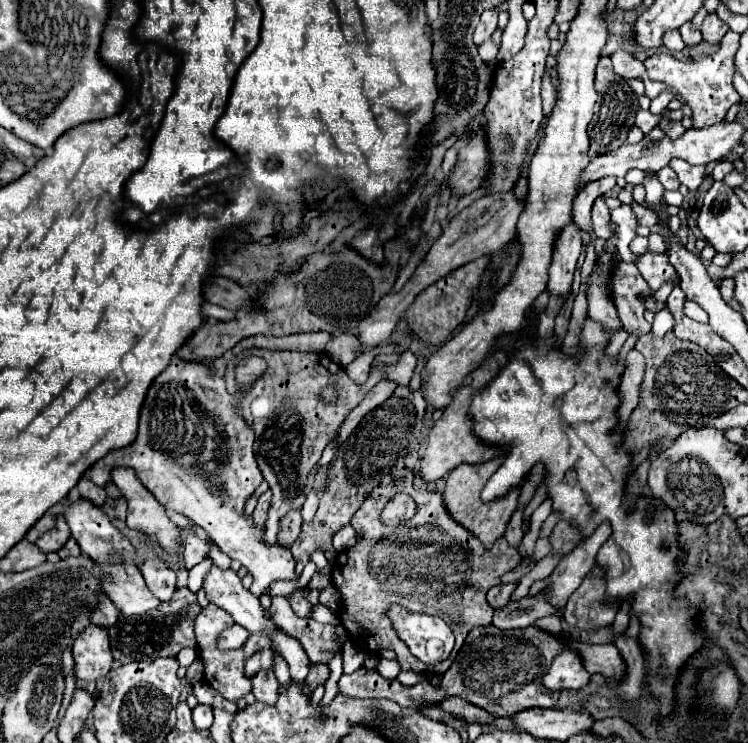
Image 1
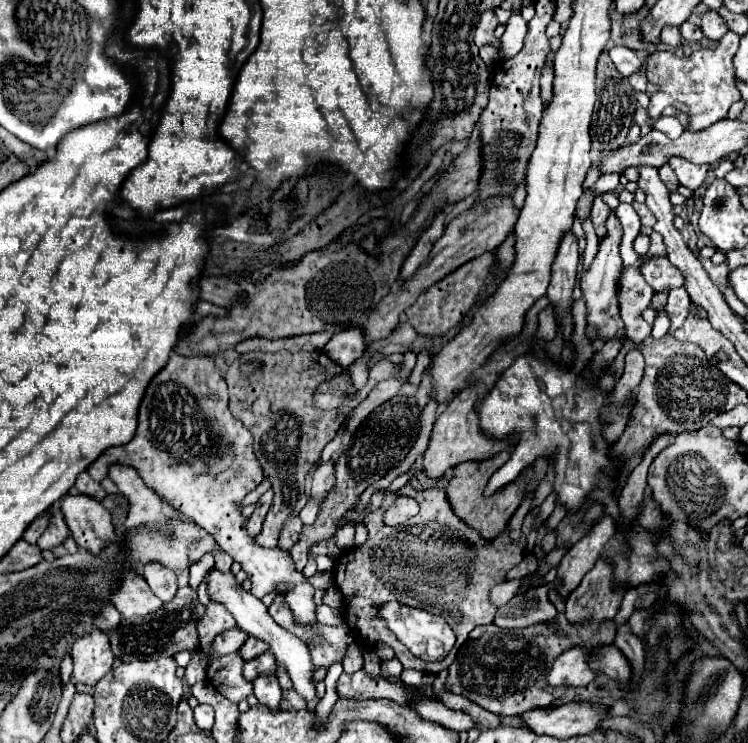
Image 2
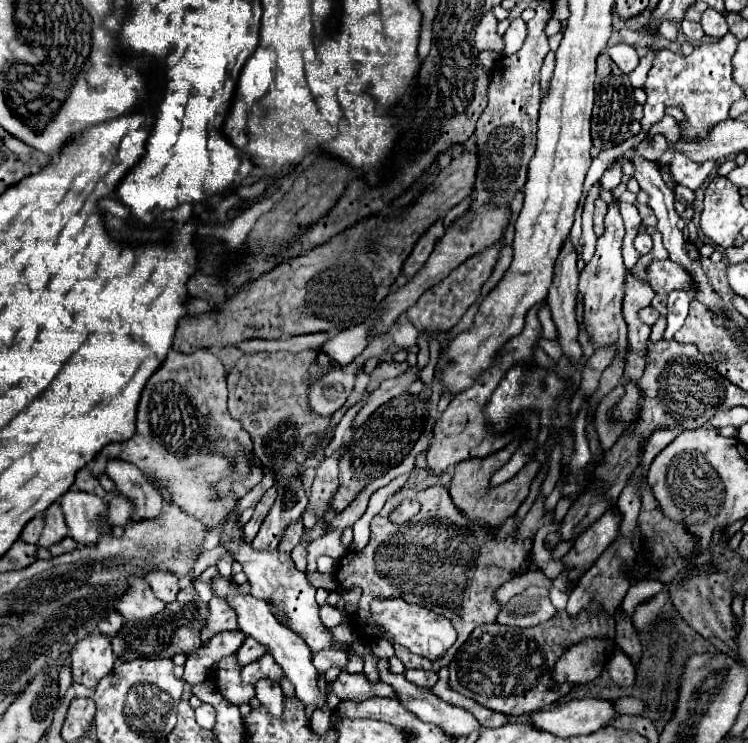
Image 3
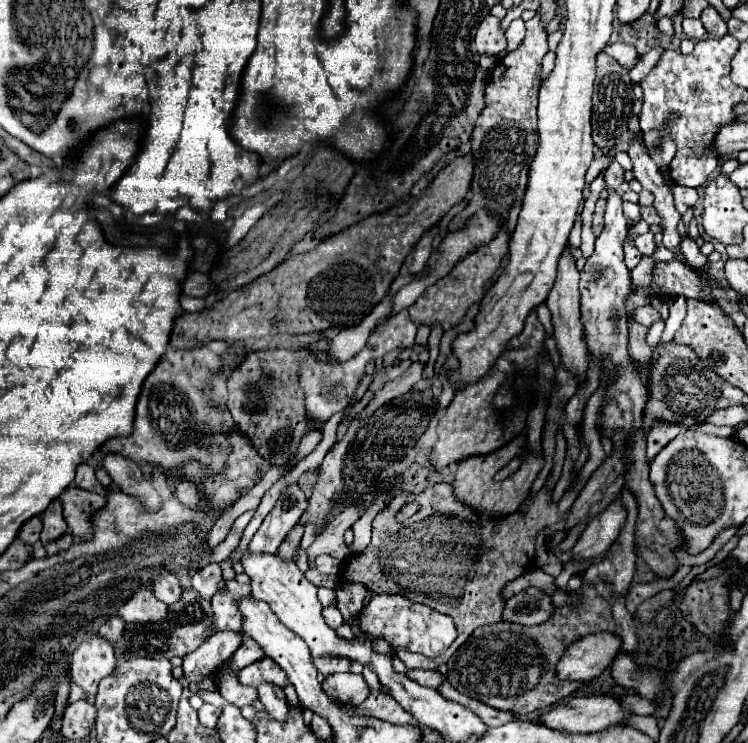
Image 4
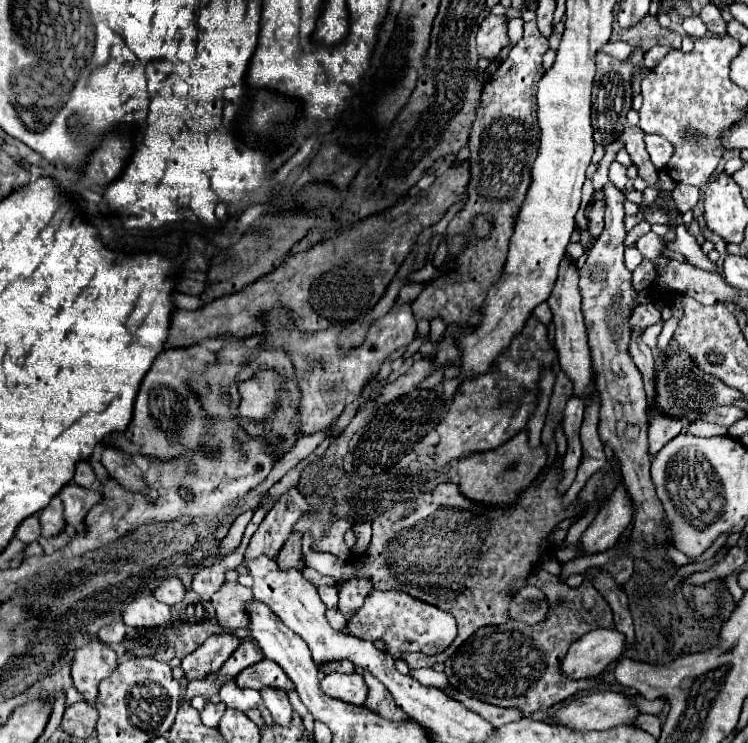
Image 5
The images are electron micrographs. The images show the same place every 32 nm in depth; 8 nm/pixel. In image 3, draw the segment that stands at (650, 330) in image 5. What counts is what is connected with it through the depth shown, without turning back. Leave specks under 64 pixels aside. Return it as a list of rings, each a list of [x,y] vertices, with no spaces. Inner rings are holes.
[[[660,317],[656,323],[651,327],[651,333],[649,336],[649,340],[652,343],[656,343],[659,340],[661,340],[663,338],[663,334],[666,330],[667,327],[667,321],[666,318],[662,318]]]

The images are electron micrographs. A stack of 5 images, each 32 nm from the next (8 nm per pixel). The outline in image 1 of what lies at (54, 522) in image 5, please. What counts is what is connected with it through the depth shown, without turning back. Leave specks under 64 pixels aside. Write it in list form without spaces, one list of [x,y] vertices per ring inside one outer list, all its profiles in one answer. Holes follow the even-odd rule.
[[[62,514],[56,516],[56,526],[52,530],[48,530],[44,536],[40,536],[40,540],[36,540],[36,546],[42,552],[56,552],[58,548],[62,548],[66,544],[66,540],[70,538],[70,528],[64,520]]]

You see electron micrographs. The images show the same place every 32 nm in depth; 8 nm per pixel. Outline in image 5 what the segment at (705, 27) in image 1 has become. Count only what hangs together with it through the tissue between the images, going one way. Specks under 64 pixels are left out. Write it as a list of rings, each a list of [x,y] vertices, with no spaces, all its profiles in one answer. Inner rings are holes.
[[[708,2],[708,4],[702,8],[700,18],[702,18],[702,22],[706,24],[706,28],[708,28],[710,32],[714,32],[714,34],[718,34],[718,36],[726,34],[726,22],[724,22],[722,12],[720,12],[720,8],[718,8],[716,4]]]

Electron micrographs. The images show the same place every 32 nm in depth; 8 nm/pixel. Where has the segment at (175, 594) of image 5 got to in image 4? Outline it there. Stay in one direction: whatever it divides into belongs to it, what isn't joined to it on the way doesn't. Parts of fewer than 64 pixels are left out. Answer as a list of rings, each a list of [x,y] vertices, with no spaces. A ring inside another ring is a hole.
[[[172,574],[168,576],[158,576],[154,578],[154,596],[164,602],[164,604],[174,604],[176,600],[180,600],[182,596],[182,586],[180,586],[180,580]]]

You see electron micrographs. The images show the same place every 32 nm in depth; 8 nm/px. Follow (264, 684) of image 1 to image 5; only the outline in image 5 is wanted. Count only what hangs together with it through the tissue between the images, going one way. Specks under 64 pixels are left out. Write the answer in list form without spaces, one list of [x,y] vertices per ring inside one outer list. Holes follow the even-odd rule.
[[[262,688],[260,694],[264,698],[264,706],[270,710],[276,724],[280,724],[280,726],[292,724],[292,714],[294,712],[292,712],[290,700],[288,700],[288,696],[284,692],[274,690],[274,688]]]

